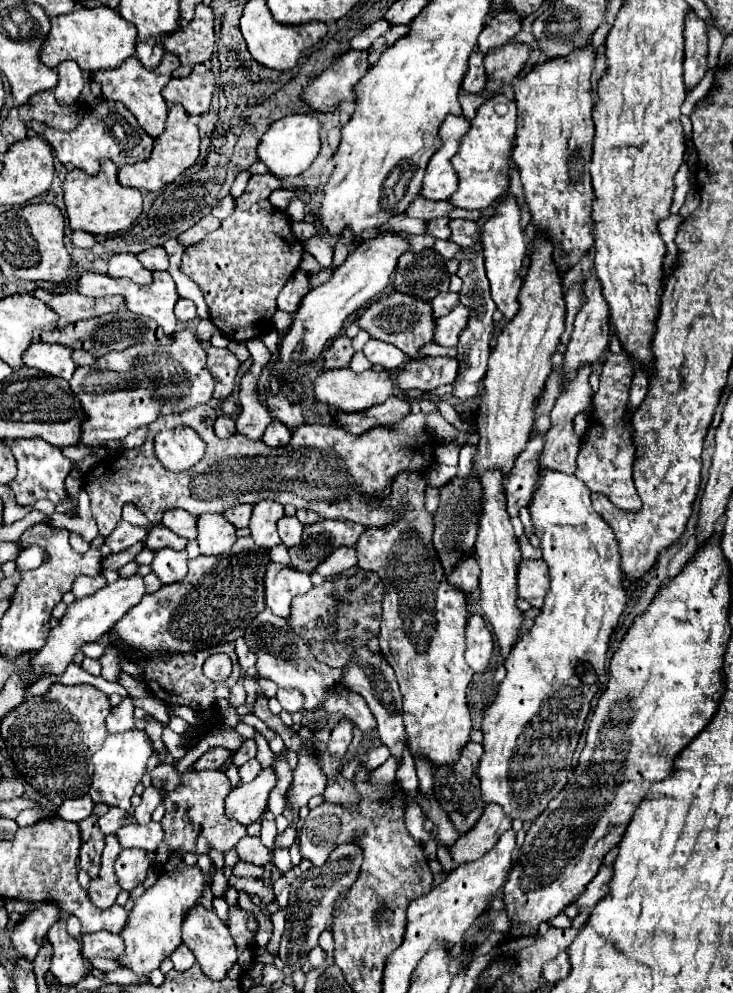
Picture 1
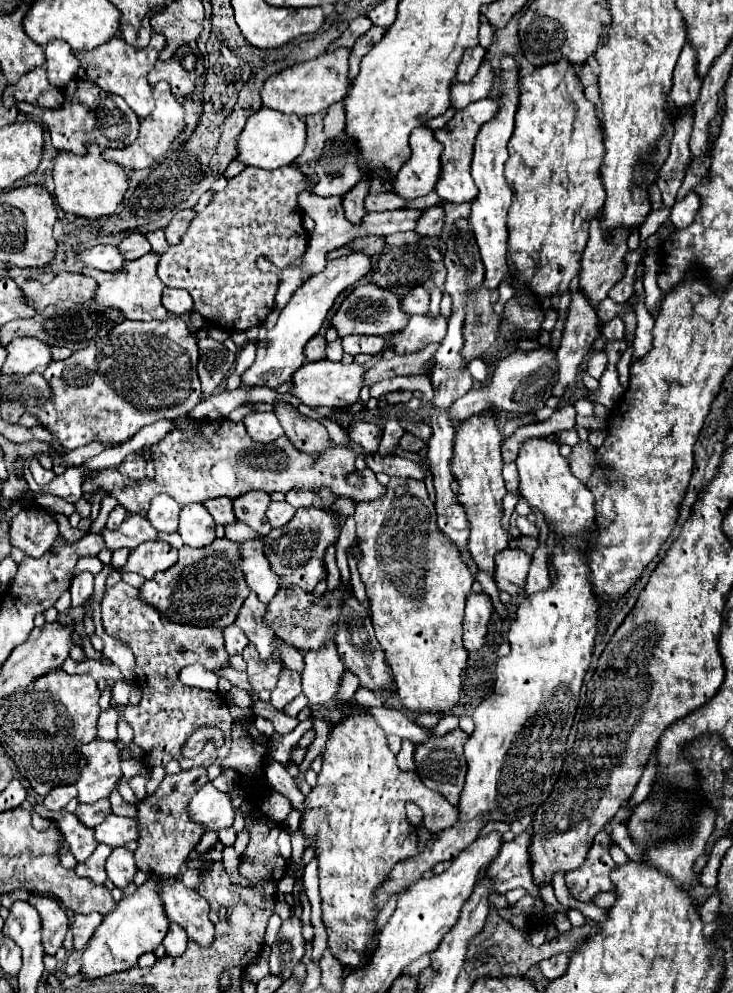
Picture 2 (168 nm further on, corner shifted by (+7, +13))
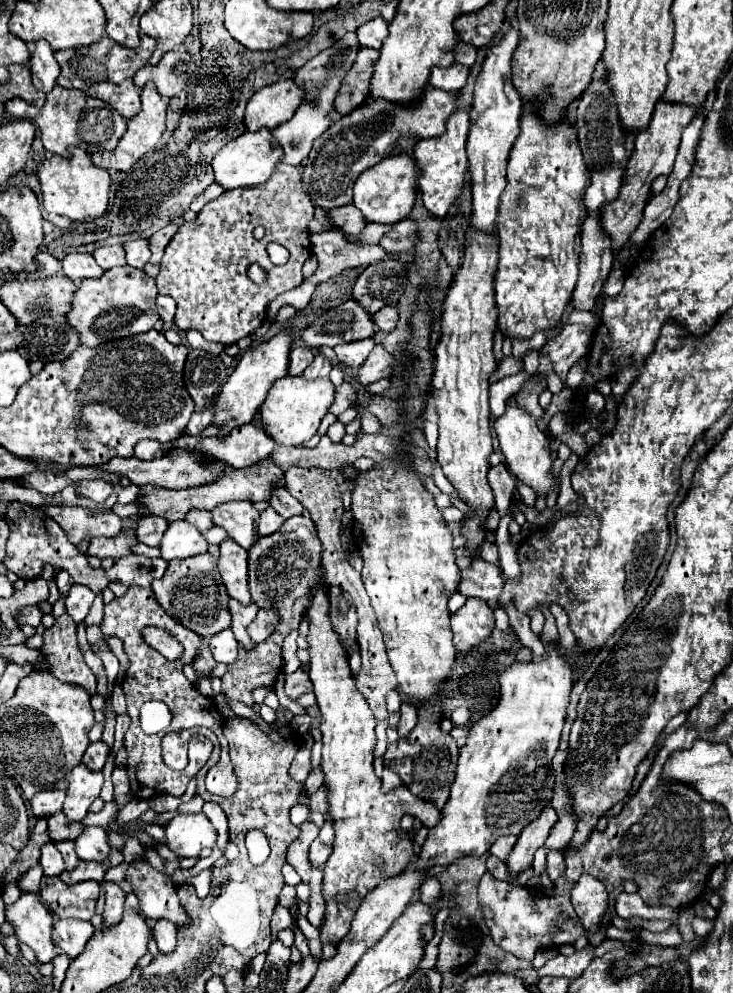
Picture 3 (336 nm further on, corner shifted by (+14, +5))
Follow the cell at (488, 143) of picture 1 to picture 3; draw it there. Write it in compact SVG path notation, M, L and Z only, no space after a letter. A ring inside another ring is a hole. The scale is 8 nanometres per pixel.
M456 111L448 117L446 131L432 139L422 139L414 147L414 163L420 167L420 179L418 189L424 201L424 207L430 211L432 217L442 219L450 205L462 195L462 183L466 173L466 137L470 129L470 117L468 111Z

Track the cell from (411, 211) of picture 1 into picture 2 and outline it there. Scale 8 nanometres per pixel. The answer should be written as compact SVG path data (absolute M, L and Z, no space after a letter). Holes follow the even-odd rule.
M379 191L379 193L369 193L365 197L365 209L367 211L391 211L391 209L403 209L407 205L401 195L395 191Z

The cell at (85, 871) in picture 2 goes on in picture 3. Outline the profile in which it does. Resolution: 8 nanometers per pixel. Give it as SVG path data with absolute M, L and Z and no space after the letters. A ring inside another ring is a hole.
M80 861L76 869L62 871L58 877L64 883L70 883L70 885L82 883L82 881L88 881L88 879L102 883L102 879L104 879L104 865L102 863L96 863L96 861Z

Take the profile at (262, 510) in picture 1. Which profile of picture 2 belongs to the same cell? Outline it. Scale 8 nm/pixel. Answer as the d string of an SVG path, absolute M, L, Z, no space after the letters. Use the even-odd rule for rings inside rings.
M249 491L245 495L239 495L237 499L233 499L235 517L237 521L247 523L261 537L265 537L271 531L269 519L265 515L269 503L271 503L271 497L265 495L265 491Z

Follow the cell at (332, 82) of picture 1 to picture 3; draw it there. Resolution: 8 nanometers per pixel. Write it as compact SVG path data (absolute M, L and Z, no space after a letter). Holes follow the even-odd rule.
M292 79L262 87L248 101L244 115L246 131L258 131L262 127L272 131L290 119L290 115L294 115L294 109L300 105L300 101L302 89Z

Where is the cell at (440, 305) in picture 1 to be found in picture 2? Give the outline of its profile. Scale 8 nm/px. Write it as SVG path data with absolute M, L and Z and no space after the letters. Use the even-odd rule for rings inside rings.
M415 287L409 295L403 297L403 309L409 315L419 315L419 313L429 313L429 291L425 287Z

